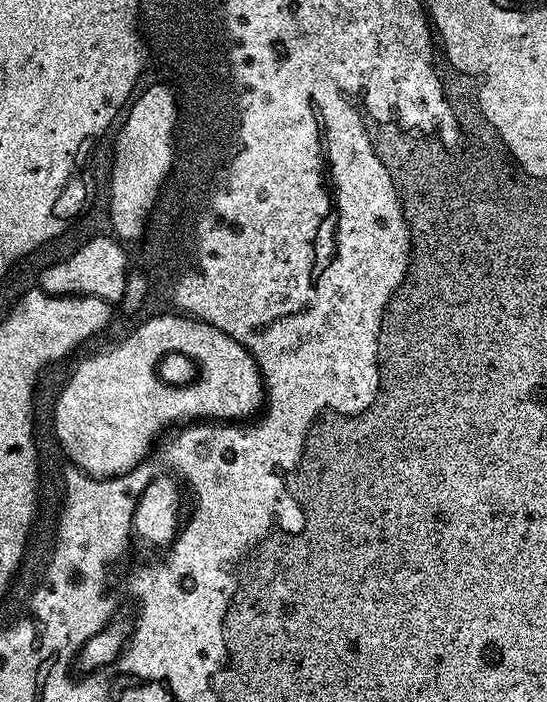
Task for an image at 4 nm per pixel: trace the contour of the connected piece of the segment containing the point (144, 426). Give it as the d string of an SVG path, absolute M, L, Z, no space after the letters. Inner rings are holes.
M164 312L150 317L123 339L128 344L128 460L124 460L128 472L145 463L144 455L152 443L171 424L240 422L255 417L265 403L266 385L256 360L230 334L210 326L210 322ZM171 352L189 356L200 367L193 384L167 384L156 373L160 359Z

